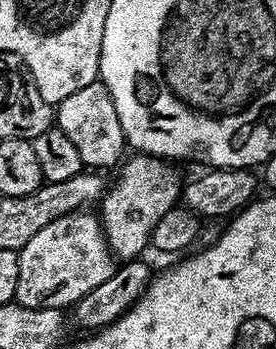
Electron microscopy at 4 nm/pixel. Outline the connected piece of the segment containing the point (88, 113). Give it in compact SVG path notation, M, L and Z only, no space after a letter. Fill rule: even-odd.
M98 79L90 83L90 87L82 87L74 91L74 95L62 99L62 103L54 109L54 125L55 128L66 131L67 137L77 148L78 155L82 155L82 163L89 170L105 171L111 165L116 167L121 164L126 153L122 122L114 108L114 99L103 81Z

